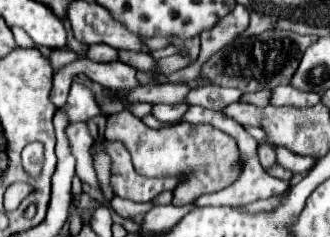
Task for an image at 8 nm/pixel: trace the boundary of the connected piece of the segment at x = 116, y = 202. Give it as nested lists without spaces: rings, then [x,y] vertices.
[[[112,197],[110,207],[112,207],[116,213],[120,213],[122,217],[134,217],[134,215],[138,215],[138,213],[146,213],[152,205],[148,205],[148,203],[132,203],[132,201],[124,201],[124,199],[120,199],[120,197]]]

